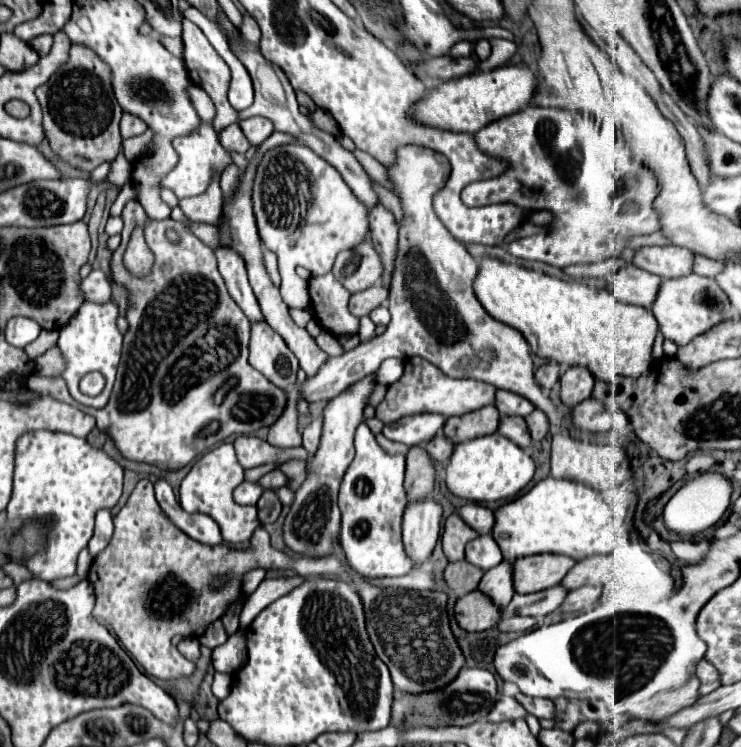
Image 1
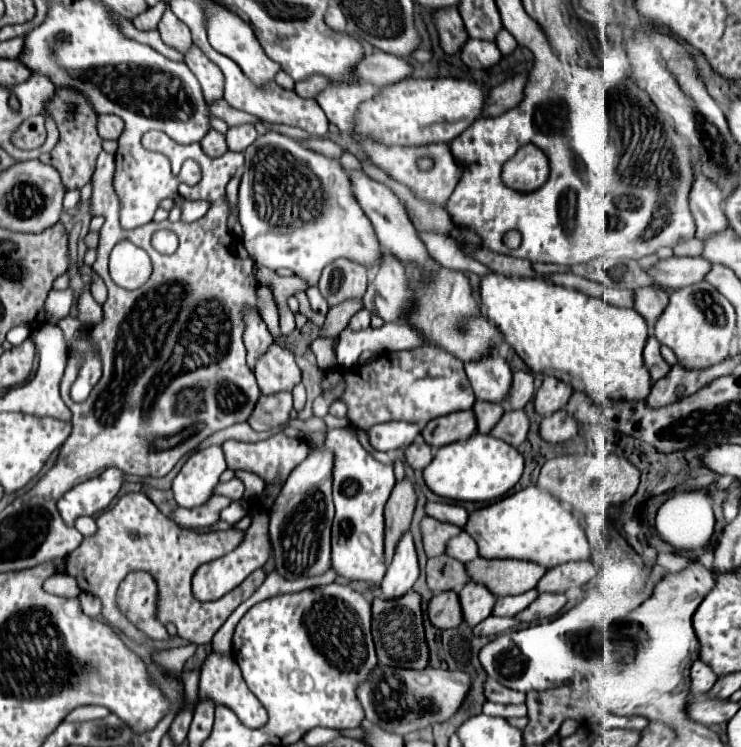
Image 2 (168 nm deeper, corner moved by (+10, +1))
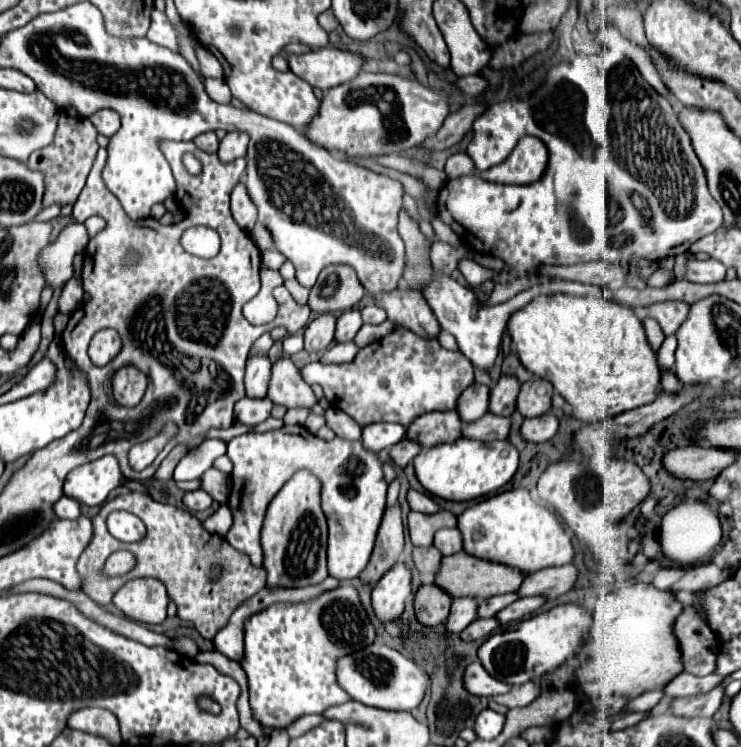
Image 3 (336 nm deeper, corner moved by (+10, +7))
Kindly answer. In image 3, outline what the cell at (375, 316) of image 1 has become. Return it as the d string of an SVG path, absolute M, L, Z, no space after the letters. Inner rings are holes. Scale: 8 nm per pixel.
M350 309L350 311L340 313L340 317L338 317L338 321L336 321L334 341L336 341L336 343L352 341L360 327L362 327L362 317L360 317L360 311L358 311L358 309Z

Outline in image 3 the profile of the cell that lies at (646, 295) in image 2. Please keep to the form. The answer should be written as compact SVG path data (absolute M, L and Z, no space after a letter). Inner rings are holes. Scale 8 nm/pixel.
M682 301L656 303L656 305L648 305L646 313L648 313L648 317L654 317L660 323L664 335L674 335L678 331L678 325L682 325L682 321L686 321L688 303L682 303Z

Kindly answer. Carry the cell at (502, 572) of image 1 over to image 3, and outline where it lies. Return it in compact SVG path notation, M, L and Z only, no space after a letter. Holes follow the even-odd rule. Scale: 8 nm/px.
M470 597L454 599L450 615L446 619L446 631L460 633L462 629L466 629L476 619L476 609L478 609L476 599L470 599Z

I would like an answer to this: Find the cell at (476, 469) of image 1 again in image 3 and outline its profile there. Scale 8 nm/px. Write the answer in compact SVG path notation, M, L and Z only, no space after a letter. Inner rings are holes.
M458 439L430 449L422 449L414 459L414 469L420 485L446 501L472 501L504 487L518 469L518 451L508 441L482 443L474 439Z

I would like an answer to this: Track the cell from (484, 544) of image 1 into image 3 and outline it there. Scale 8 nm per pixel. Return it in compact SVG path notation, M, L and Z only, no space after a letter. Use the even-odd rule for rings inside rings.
M438 529L434 535L434 547L442 555L454 555L462 551L462 535L458 529Z

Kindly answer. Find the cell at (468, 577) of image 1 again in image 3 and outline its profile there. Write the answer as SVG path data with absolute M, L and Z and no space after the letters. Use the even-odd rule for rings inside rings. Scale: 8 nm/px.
M414 547L412 549L412 557L414 557L414 565L422 575L424 583L432 583L434 573L438 571L442 553L436 547Z

